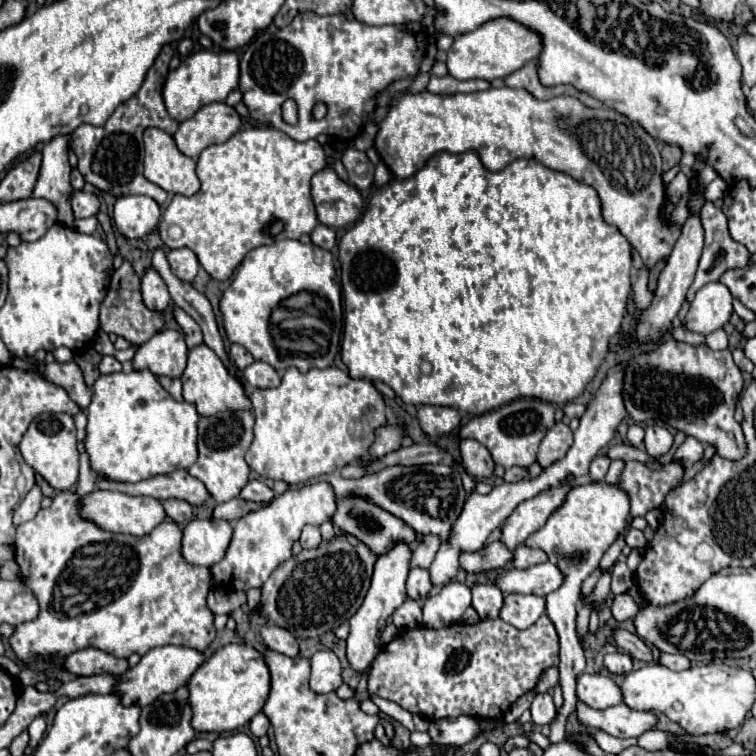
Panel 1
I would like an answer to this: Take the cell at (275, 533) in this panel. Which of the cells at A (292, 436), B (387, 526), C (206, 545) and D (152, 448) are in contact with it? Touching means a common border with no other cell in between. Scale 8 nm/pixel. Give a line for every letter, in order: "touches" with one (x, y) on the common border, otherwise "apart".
A: touches (303, 483)
B: touches (335, 508)
C: touches (227, 547)
D: apart

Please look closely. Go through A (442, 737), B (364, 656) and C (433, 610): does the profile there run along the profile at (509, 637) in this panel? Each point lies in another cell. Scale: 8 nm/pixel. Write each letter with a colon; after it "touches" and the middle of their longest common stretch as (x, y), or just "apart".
A: touches (454, 716)
B: touches (375, 657)
C: touches (441, 627)

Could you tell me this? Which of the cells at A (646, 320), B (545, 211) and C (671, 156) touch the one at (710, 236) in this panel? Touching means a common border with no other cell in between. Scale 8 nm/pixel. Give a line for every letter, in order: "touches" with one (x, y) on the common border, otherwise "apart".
A: touches (702, 248)
B: apart
C: apart

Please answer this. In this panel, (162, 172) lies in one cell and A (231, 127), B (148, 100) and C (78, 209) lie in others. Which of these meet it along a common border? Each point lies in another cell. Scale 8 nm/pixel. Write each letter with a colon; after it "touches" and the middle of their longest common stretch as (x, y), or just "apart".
A: touches (181, 151)
B: touches (144, 156)
C: apart

